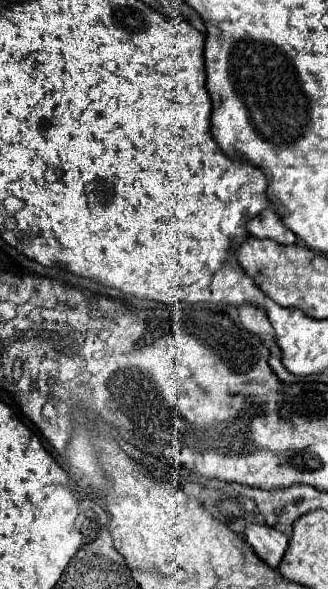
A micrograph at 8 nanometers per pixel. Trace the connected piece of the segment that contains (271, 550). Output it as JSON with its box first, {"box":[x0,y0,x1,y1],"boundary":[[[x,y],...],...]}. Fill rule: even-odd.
{"box":[245,524,289,568],"boundary":[[[251,524],[245,530],[245,540],[251,544],[255,554],[271,568],[277,568],[281,564],[281,556],[289,546],[289,538],[283,532],[279,532],[277,528],[259,526],[259,524]]]}

